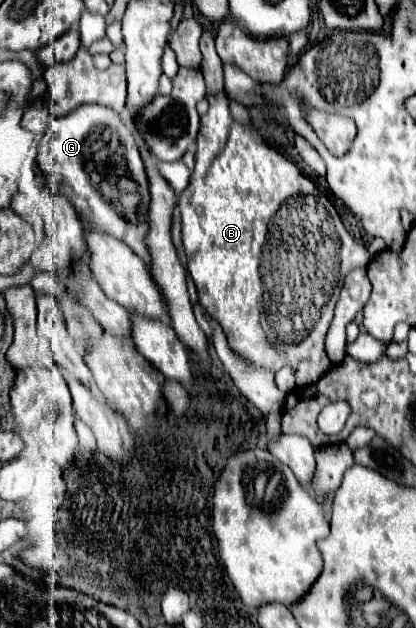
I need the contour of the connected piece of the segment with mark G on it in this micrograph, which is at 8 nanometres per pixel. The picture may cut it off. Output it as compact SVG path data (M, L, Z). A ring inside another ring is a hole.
M81 105L65 117L53 117L47 135L40 143L37 164L44 174L45 183L51 185L53 193L61 193L73 203L83 223L87 223L91 229L101 229L123 239L141 259L145 259L145 263L149 263L149 251L143 247L149 205L145 167L139 155L137 141L127 123L121 121L121 115L117 111L103 105Z

